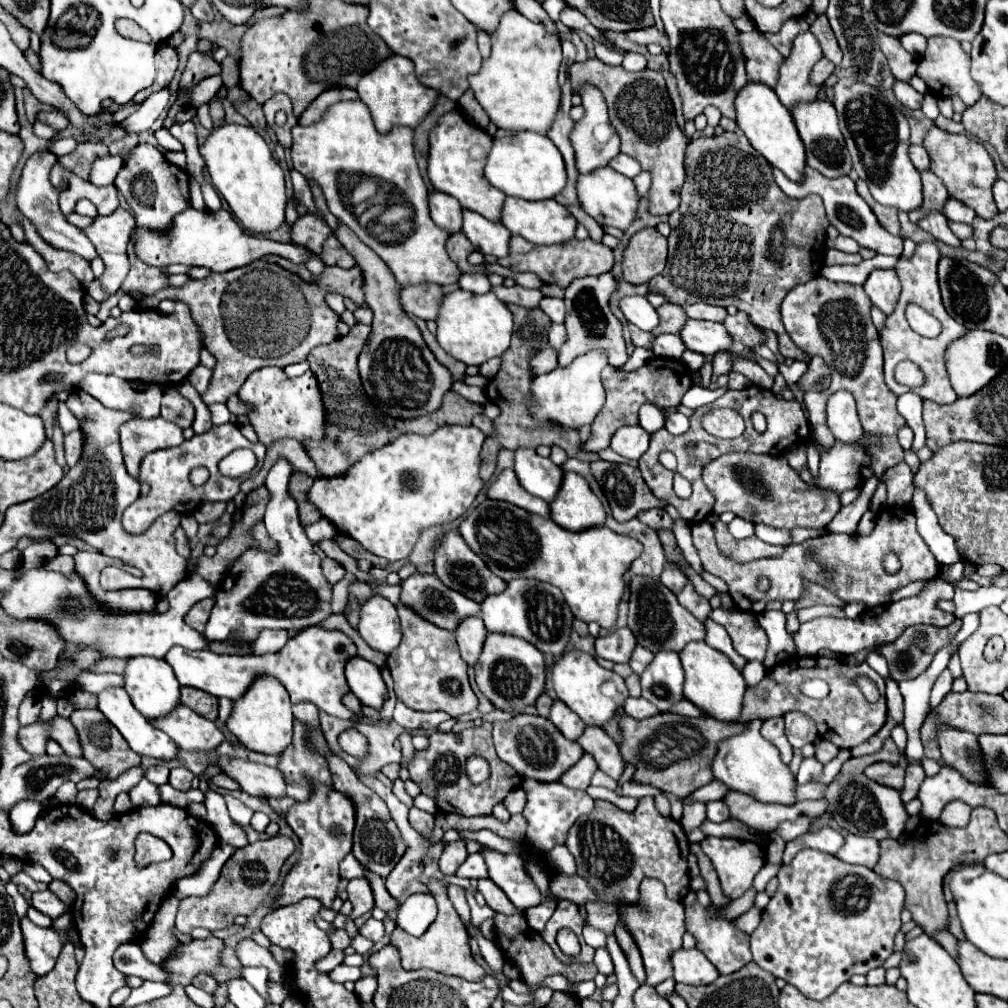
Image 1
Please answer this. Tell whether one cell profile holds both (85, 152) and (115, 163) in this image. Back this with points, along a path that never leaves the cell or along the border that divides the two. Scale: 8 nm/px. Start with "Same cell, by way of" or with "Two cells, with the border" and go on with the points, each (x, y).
Two cells, with the border (89, 180), (89, 176), (91, 175), (91, 168), (94, 164), (94, 161), (99, 156), (106, 156), (107, 154), (109, 154)

